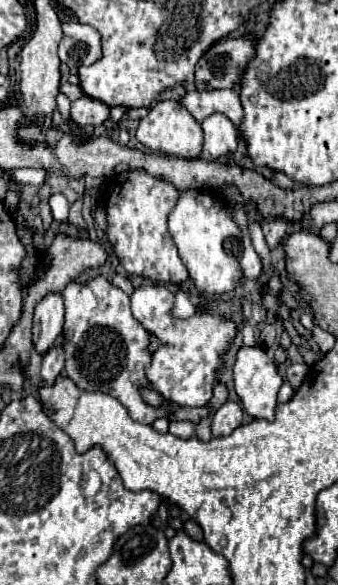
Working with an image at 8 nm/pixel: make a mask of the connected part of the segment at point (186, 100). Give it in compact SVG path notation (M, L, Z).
M194 89L188 91L180 101L198 123L202 123L212 113L226 115L234 125L242 121L242 105L238 89L214 89L214 91Z

